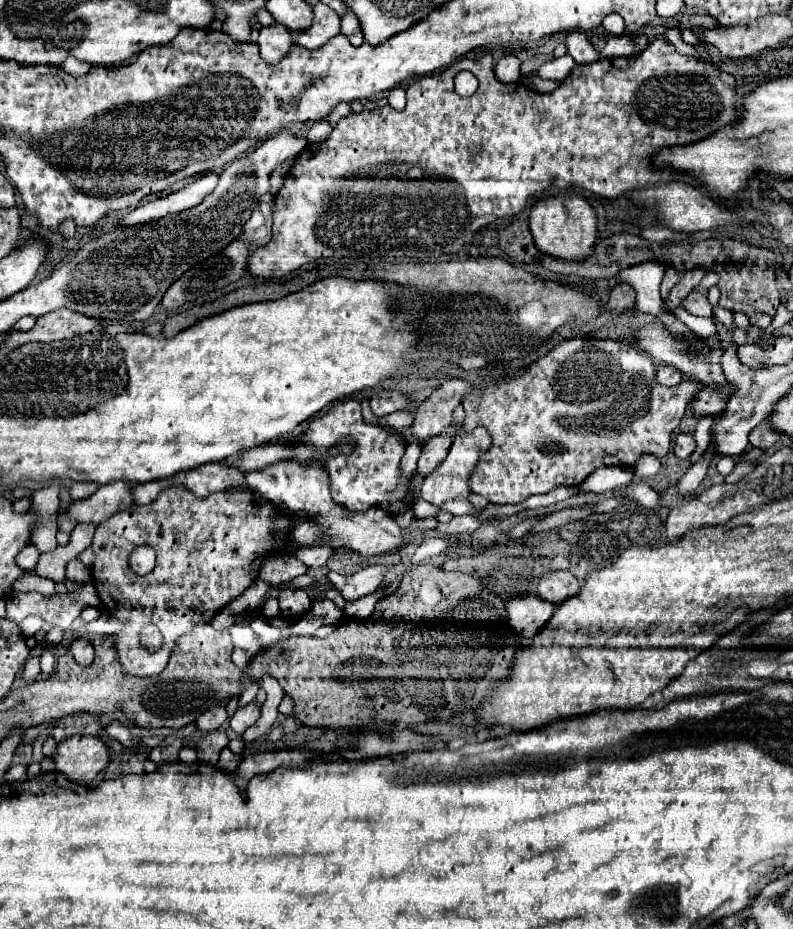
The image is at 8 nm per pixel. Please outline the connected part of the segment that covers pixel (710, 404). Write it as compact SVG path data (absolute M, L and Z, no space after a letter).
M725 384L723 388L717 386L707 386L705 390L699 390L699 394L693 400L693 410L695 416L707 416L707 414L721 414L729 402L729 398L733 396L735 386L733 384Z

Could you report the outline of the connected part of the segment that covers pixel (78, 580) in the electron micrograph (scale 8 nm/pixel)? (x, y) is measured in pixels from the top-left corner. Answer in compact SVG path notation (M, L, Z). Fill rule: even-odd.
M71 560L67 566L67 580L75 582L75 584L93 584L93 576L91 570L87 566L83 566L81 560Z

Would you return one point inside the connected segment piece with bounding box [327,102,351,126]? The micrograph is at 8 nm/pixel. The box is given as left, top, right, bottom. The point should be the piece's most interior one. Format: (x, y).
(340, 110)

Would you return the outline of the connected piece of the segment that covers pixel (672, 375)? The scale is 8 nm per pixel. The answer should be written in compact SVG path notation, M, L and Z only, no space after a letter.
M659 366L659 370L657 370L657 380L661 382L661 384L665 384L665 386L677 386L677 384L681 384L681 372L679 370L675 370L673 366Z

